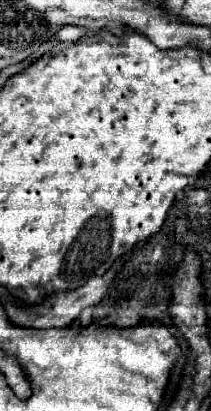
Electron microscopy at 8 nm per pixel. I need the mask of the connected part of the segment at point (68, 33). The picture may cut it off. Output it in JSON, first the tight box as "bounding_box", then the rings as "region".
{"bounding_box":[56,25,88,42],"region":[[[63,25],[56,29],[56,37],[62,42],[76,42],[87,34],[88,30],[83,27]]]}

